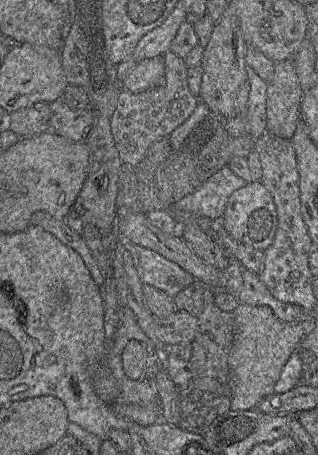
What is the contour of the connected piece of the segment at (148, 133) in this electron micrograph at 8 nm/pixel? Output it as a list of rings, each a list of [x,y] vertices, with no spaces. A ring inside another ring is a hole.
[[[173,52],[163,55],[165,75],[163,83],[139,93],[122,89],[111,118],[111,132],[115,146],[125,167],[134,167],[144,158],[148,148],[169,135],[194,111],[198,98],[189,90],[184,60]]]

